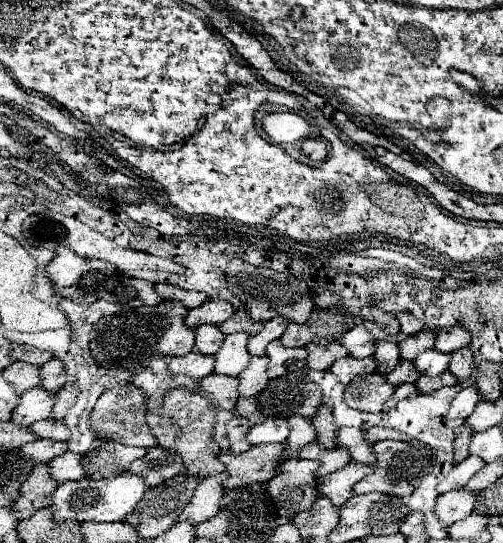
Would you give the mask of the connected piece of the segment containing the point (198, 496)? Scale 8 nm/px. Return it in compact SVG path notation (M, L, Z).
M227 473L205 477L197 485L187 509L183 509L183 513L179 513L177 521L187 521L191 525L199 525L199 523L215 517L219 511L221 497L223 497L223 479L225 477L227 477Z

